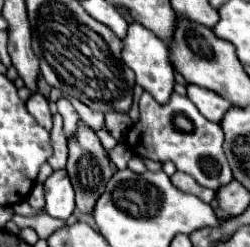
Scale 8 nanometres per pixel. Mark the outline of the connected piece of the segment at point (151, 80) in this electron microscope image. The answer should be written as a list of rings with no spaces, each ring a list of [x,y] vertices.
[[[131,23],[129,33],[123,41],[123,61],[127,67],[133,69],[137,77],[137,85],[141,85],[147,93],[151,93],[157,103],[165,105],[169,101],[175,85],[175,75],[169,63],[169,47],[165,41],[161,41],[153,31],[145,29],[141,23]]]

